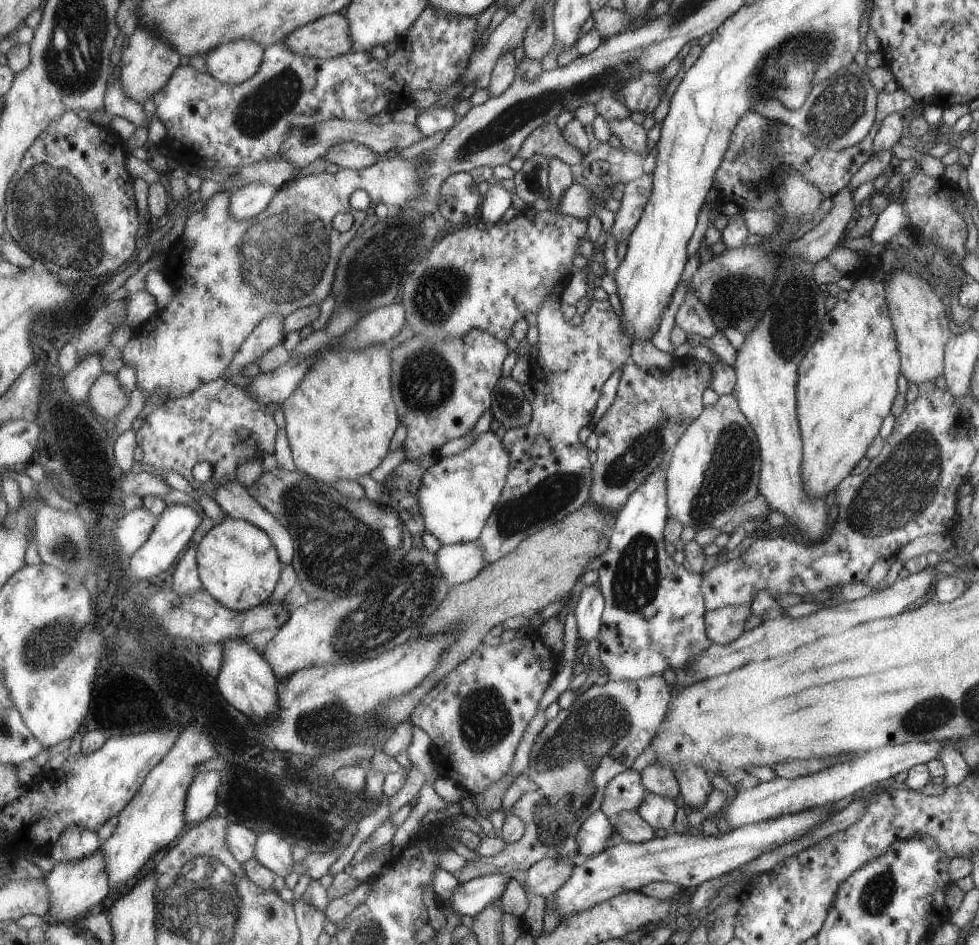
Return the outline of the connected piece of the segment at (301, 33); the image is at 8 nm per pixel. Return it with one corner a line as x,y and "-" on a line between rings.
343,12
331,13
291,31
281,41
291,52
330,59
352,50
348,19

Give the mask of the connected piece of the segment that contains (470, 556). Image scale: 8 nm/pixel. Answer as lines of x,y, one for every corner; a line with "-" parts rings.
475,539
466,543
441,545
436,552
436,565
440,575
453,586
475,578
486,565
486,560

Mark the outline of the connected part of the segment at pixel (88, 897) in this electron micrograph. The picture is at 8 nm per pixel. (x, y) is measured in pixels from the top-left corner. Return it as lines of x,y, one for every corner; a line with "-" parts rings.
101,849
83,860
57,862
45,878
50,888
50,911
46,922
80,922
95,904
103,902
109,896
110,878
106,869
106,858

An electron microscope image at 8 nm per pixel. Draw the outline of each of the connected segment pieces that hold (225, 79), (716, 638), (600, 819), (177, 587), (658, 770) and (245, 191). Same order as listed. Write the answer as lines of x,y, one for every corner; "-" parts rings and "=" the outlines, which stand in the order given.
235,39
220,44
205,56
207,73
217,82
236,85
256,74
263,48
250,40
=
725,605
707,610
704,627
707,629
708,639
718,645
731,643
743,634
743,624
750,615
749,606
745,605
=
597,810
590,814
579,826
574,839
577,843
577,856
589,858
600,853
605,847
605,841
613,838
611,819
=
189,544
183,551
181,559
179,559
173,574
171,574
173,591
180,597
193,594
202,586
196,568
196,546
=
649,763
639,776
641,786
649,793
673,799
680,792
675,772
659,763
=
247,183
238,189
231,190
228,212
236,221
250,219
269,204
275,191
274,186
264,183

